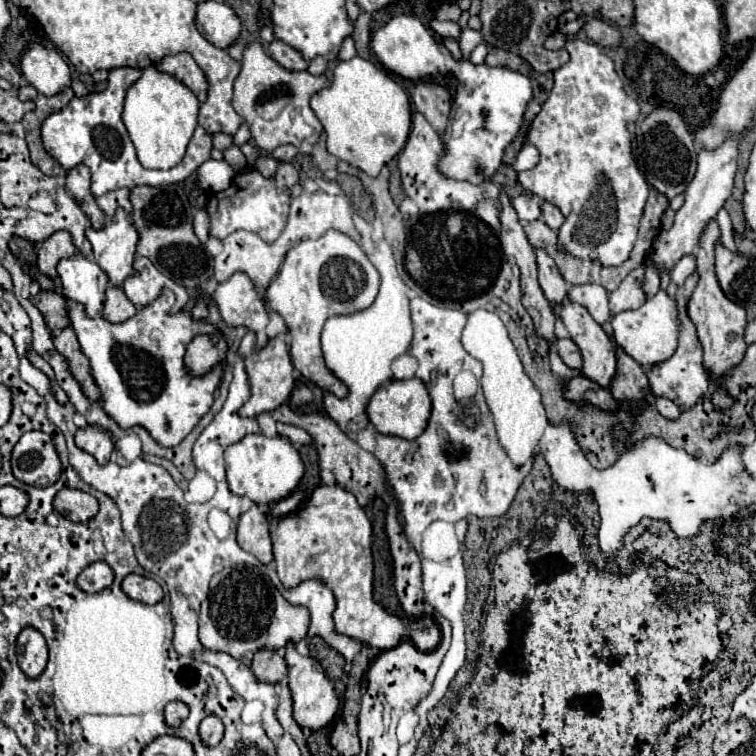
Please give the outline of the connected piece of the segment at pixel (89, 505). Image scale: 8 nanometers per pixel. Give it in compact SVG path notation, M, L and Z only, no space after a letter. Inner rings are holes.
M63 488L61 492L57 492L55 502L53 502L55 510L59 510L65 518L73 520L73 522L89 522L99 508L99 502L81 490L73 490L73 488Z

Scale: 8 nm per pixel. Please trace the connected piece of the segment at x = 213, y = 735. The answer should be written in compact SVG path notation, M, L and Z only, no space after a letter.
M209 714L203 718L199 726L199 734L207 746L215 746L223 738L223 722L215 714Z

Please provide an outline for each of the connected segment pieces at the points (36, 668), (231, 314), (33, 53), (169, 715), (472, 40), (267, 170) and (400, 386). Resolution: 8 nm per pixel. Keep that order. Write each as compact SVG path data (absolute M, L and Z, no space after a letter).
M35 628L21 630L21 634L17 636L17 660L19 660L21 670L29 678L35 678L45 670L47 644L41 632L37 632Z
M235 272L227 282L221 282L213 294L219 306L221 318L229 326L247 326L257 334L257 348L267 344L265 326L269 322L269 312L265 302L259 298L255 284L245 272Z
M29 44L21 58L25 80L43 96L55 96L71 86L71 70L57 50L47 50L39 44Z
M179 700L169 702L169 704L165 706L165 720L167 720L167 724L173 726L173 728L177 728L187 716L189 716L189 708L187 708L187 704L183 704L183 702L179 702Z
M465 28L463 34L461 34L461 38L459 38L459 46L461 46L461 52L463 52L465 60L469 58L471 50L473 50L475 46L479 46L479 44L483 44L483 36L481 36L479 32L471 30L471 28Z
M259 156L253 166L255 166L263 176L269 178L269 176L273 176L275 170L277 170L277 160L273 160L271 156Z
M409 378L409 380L391 380L383 384L371 398L367 406L367 416L381 434L401 436L405 440L415 440L425 428L431 412L431 400L429 390L425 388L423 380Z

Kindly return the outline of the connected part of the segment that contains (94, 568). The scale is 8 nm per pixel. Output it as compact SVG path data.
M93 562L79 574L77 584L83 592L101 592L113 584L113 570L105 562Z

